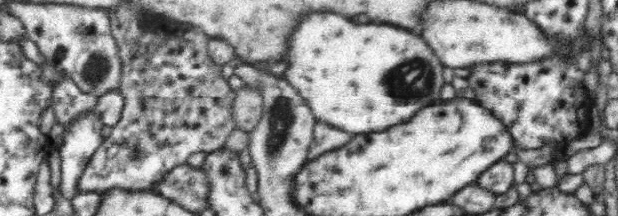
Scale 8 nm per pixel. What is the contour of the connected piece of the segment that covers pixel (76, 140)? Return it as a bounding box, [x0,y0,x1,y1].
[59,109,104,199]

